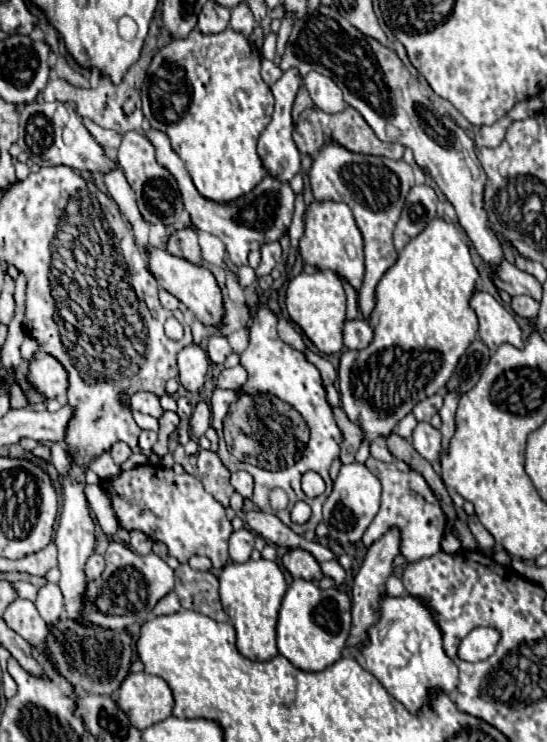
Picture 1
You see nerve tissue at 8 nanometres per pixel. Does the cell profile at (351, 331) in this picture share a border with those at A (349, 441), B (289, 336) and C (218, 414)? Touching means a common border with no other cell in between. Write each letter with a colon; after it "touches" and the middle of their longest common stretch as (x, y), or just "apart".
A: apart
B: apart
C: apart

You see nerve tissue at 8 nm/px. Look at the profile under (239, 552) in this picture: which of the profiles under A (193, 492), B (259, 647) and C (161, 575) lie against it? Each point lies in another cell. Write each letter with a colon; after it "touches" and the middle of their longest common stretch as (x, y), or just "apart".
A: touches (227, 546)
B: touches (239, 562)
C: apart

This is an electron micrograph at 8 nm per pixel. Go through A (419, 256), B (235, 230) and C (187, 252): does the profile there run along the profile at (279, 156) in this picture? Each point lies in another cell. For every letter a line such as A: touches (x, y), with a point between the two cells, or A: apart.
A: apart
B: touches (277, 179)
C: apart

